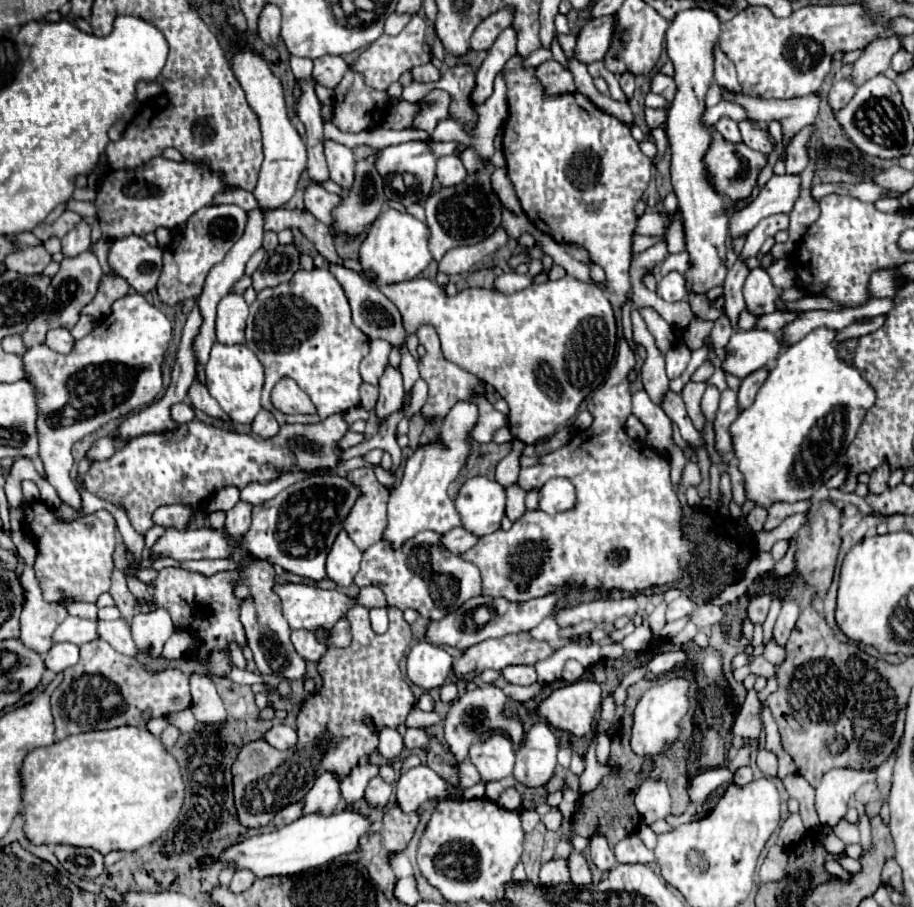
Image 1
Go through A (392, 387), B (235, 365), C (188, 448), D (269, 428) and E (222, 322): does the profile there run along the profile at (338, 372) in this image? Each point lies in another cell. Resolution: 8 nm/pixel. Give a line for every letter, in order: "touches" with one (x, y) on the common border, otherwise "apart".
A: apart
B: touches (263, 368)
C: touches (311, 423)
D: touches (271, 414)
E: touches (246, 323)

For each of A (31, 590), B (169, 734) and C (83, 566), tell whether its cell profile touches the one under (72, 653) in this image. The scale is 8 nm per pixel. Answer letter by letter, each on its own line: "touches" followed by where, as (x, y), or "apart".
A: touches (49, 649)
B: apart
C: apart

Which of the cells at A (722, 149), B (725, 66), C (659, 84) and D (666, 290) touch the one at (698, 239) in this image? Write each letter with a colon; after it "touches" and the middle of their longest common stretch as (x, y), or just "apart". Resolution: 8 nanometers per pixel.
A: touches (709, 173)
B: touches (714, 63)
C: touches (675, 88)
D: touches (686, 283)

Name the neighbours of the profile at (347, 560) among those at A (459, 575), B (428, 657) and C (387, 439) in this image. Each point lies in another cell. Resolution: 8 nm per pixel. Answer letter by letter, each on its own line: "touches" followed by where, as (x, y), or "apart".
A: touches (359, 567)
B: apart
C: apart

